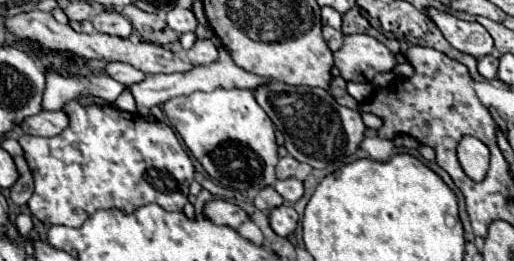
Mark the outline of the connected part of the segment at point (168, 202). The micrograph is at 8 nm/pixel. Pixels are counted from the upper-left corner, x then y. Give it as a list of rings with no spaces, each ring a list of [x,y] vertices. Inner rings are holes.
[[[78,101],[64,105],[64,113],[70,123],[60,135],[50,139],[22,135],[18,139],[34,177],[34,193],[28,201],[34,217],[44,225],[80,227],[98,209],[120,209],[122,213],[132,213],[148,203],[156,203],[166,211],[184,209],[188,203],[188,185],[194,179],[194,167],[176,133],[166,123],[146,121],[140,115],[120,111],[112,105],[80,105]]]

